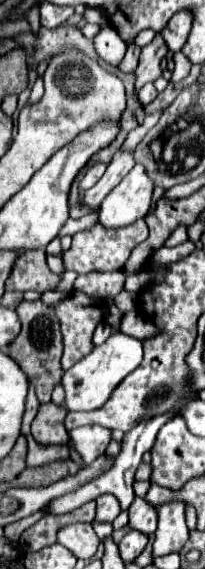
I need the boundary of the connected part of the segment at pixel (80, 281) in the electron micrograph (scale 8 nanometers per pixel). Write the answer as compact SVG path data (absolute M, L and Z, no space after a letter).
M92 271L78 275L73 290L80 290L94 298L108 300L108 298L116 298L124 290L124 280L126 280L124 272L104 274L104 272Z

